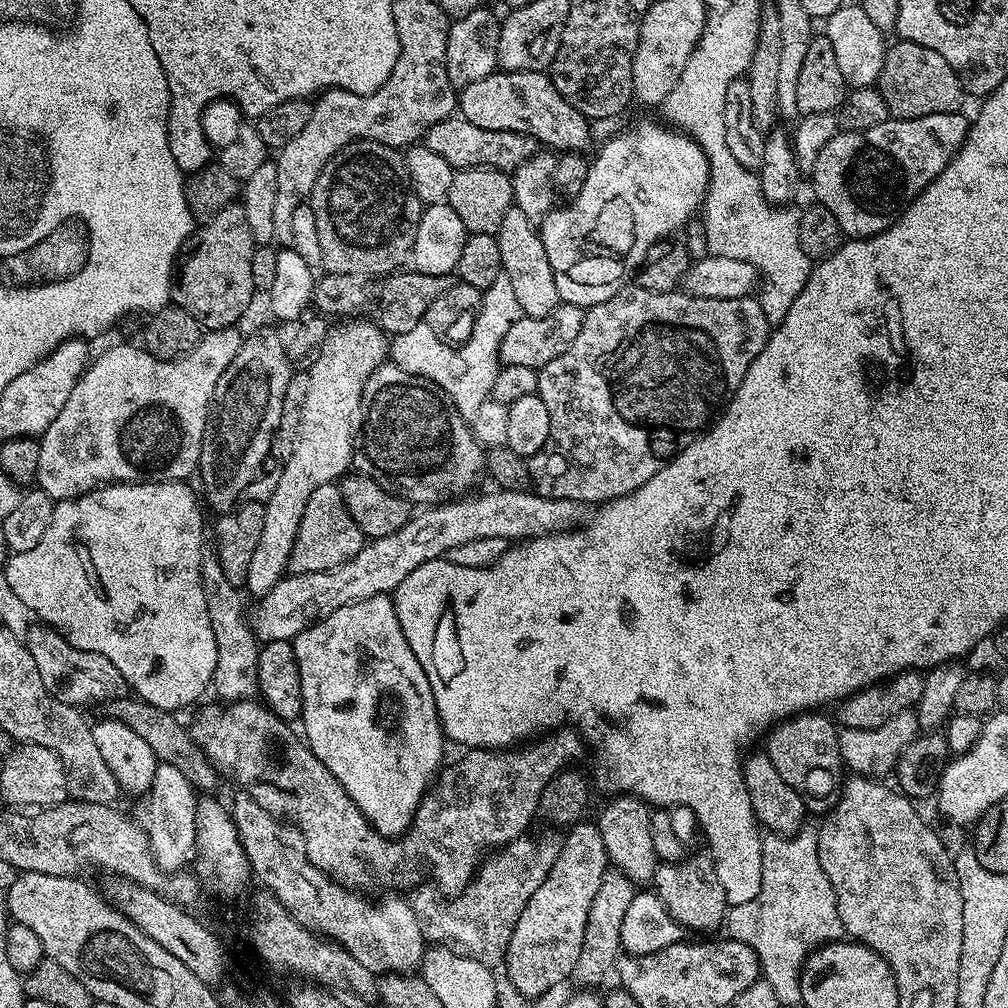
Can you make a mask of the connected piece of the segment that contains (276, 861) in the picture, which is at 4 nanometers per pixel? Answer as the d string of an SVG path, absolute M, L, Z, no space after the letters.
M243 794L230 804L232 821L240 834L250 872L295 920L345 948L366 970L377 974L412 974L423 965L426 941L411 903L388 896L377 904L336 883L308 860L302 834L291 822L271 816L254 798Z

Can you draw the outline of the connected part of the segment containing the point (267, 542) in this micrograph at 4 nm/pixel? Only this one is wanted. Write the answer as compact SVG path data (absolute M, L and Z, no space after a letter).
M352 320L349 324L340 324L331 329L328 333L328 337L324 339L323 346L320 347L320 351L316 353L310 367L307 369L308 377L310 378L310 386L306 390L306 406L300 412L300 431L296 437L296 440L292 443L292 453L287 456L283 461L284 469L280 472L280 477L277 478L276 484L271 485L270 491L266 496L266 503L264 504L264 521L262 522L262 538L258 538L258 546L254 550L254 558L250 558L250 570L248 571L248 582L246 585L247 591L253 592L253 597L259 598L265 596L269 590L272 589L279 580L284 579L288 572L288 563L290 562L290 554L294 550L294 542L296 541L296 535L300 529L300 523L302 522L302 514L306 510L306 502L310 502L310 494L314 494L314 490L318 490L318 486L326 486L327 484L339 481L341 477L349 471L350 465L354 460L354 449L358 444L358 429L362 424L362 405L365 403L364 399L364 387L366 382L370 378L370 374L374 374L374 370L385 363L390 356L390 340L386 335L383 328L379 323L373 322L372 324L368 320Z

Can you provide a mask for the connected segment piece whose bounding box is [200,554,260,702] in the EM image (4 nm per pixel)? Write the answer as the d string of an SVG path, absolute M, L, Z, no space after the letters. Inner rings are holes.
M215 554L205 555L200 563L202 586L206 594L206 606L210 614L210 626L214 630L214 642L218 646L218 662L212 675L211 687L224 702L235 702L241 698L252 698L258 692L258 654L260 648L252 635L249 621L240 613L240 596L237 585L226 578ZM224 699L224 700L223 700Z

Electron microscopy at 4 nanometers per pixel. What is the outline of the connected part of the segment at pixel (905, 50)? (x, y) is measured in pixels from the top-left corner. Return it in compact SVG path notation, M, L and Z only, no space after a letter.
M897 39L895 43L887 45L878 81L880 93L888 107L889 117L905 120L906 118L922 118L926 114L961 111L960 103L966 100L966 93L963 86L960 85L960 79L954 74L950 62L946 62L946 58L942 58L942 54L938 54L938 50L926 50L926 46L918 46L918 42Z

